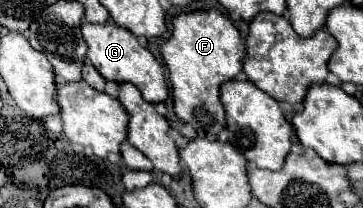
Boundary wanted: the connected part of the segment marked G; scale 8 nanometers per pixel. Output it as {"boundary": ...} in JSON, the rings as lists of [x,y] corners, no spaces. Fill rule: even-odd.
{"boundary":[[[83,22],[81,32],[83,32],[83,38],[89,46],[87,58],[91,60],[91,64],[97,68],[97,72],[105,80],[115,82],[115,84],[125,84],[125,82],[135,84],[141,90],[143,98],[151,104],[159,104],[159,102],[167,100],[169,86],[165,80],[163,66],[155,60],[155,56],[145,46],[139,44],[139,40],[129,30],[115,26],[113,22],[107,22],[101,26],[93,26],[89,22]]]}

